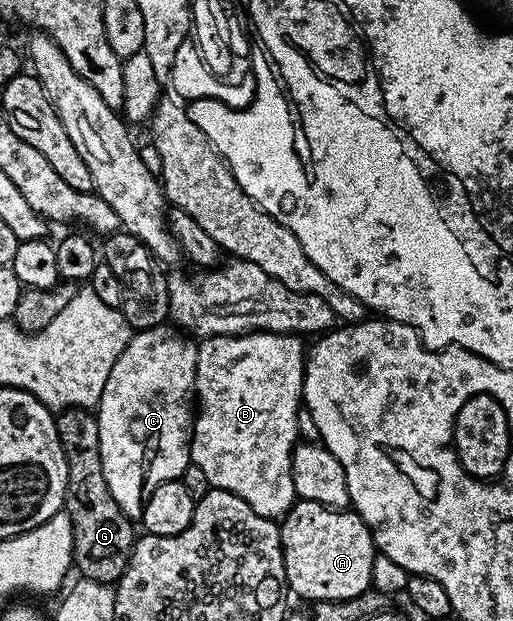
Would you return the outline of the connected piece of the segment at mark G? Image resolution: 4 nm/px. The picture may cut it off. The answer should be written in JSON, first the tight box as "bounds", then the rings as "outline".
{"bounds":[54,407,136,584],"outline":[[[68,407],[57,412],[54,424],[64,449],[64,461],[70,467],[64,513],[72,521],[73,566],[83,579],[117,584],[136,542],[135,524],[123,513],[120,505],[116,505],[116,497],[108,493],[108,481],[104,481],[100,457],[98,416],[85,407]]]}

